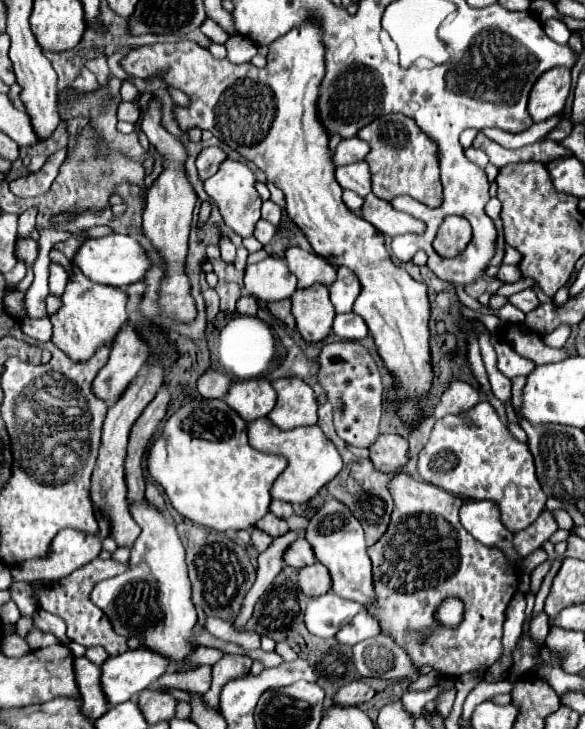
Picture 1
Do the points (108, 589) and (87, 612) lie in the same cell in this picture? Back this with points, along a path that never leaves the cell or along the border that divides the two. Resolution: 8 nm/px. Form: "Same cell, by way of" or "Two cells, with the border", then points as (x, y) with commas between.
Two cells, with the border (127, 564), (127, 571), (100, 581), (97, 585), (94, 585), (89, 596), (90, 601), (106, 614), (114, 631), (118, 635), (127, 638)

